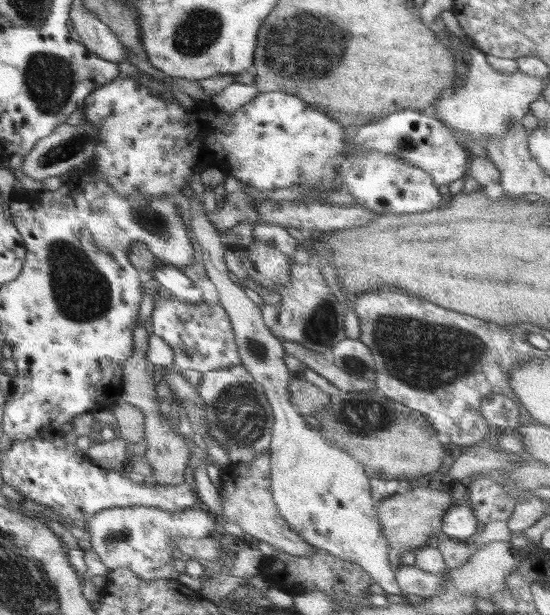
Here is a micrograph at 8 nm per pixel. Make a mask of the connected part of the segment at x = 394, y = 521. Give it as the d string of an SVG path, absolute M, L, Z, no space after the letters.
M416 487L408 491L398 492L389 496L381 503L377 503L377 517L381 523L381 533L389 543L389 563L396 569L403 566L401 555L408 551L416 551L417 548L427 545L429 537L440 534L442 531L443 516L451 504L457 504L459 493L443 491L443 489L427 489Z

